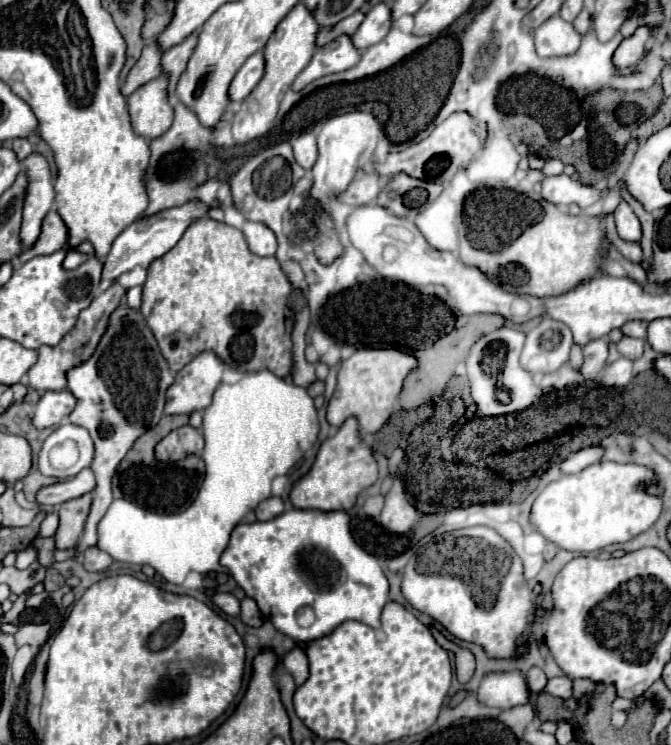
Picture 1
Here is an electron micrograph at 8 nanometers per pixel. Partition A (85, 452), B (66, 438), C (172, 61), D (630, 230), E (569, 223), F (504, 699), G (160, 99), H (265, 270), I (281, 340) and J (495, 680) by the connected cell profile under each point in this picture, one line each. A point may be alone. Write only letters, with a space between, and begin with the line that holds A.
A B
C
D
E
F J
G
H I

